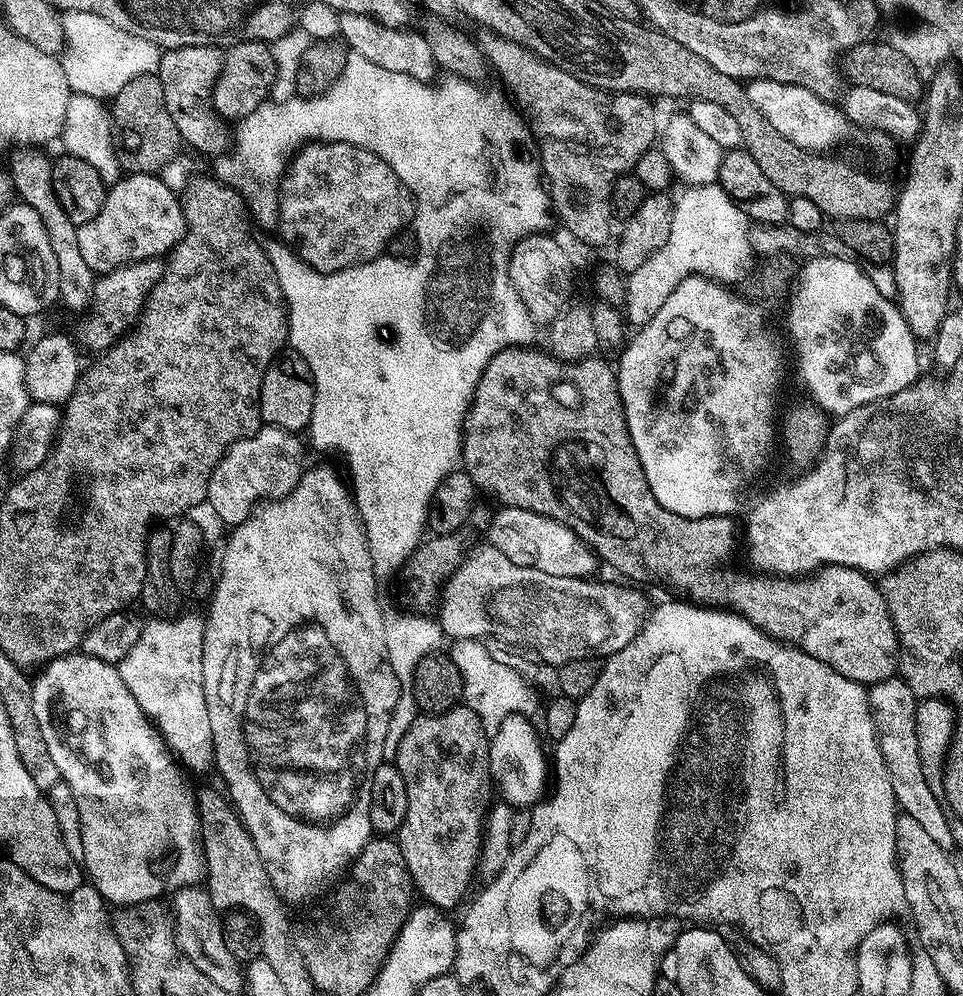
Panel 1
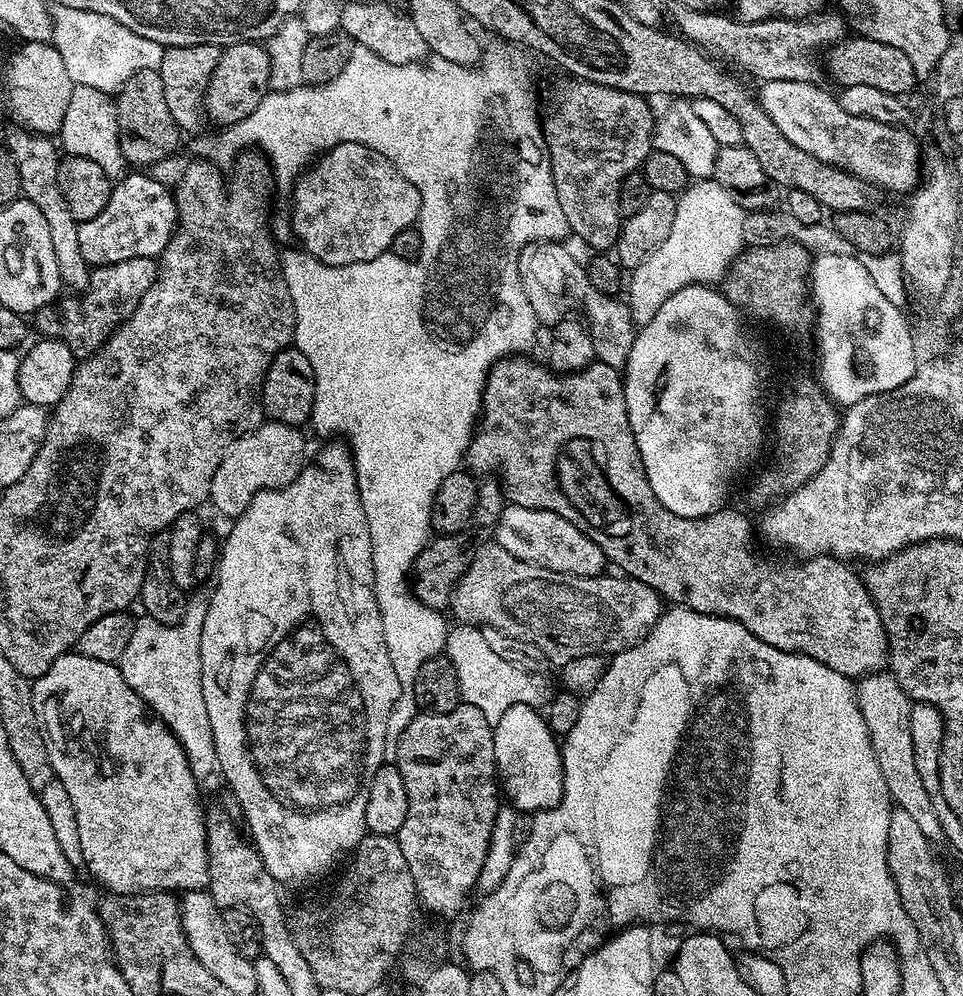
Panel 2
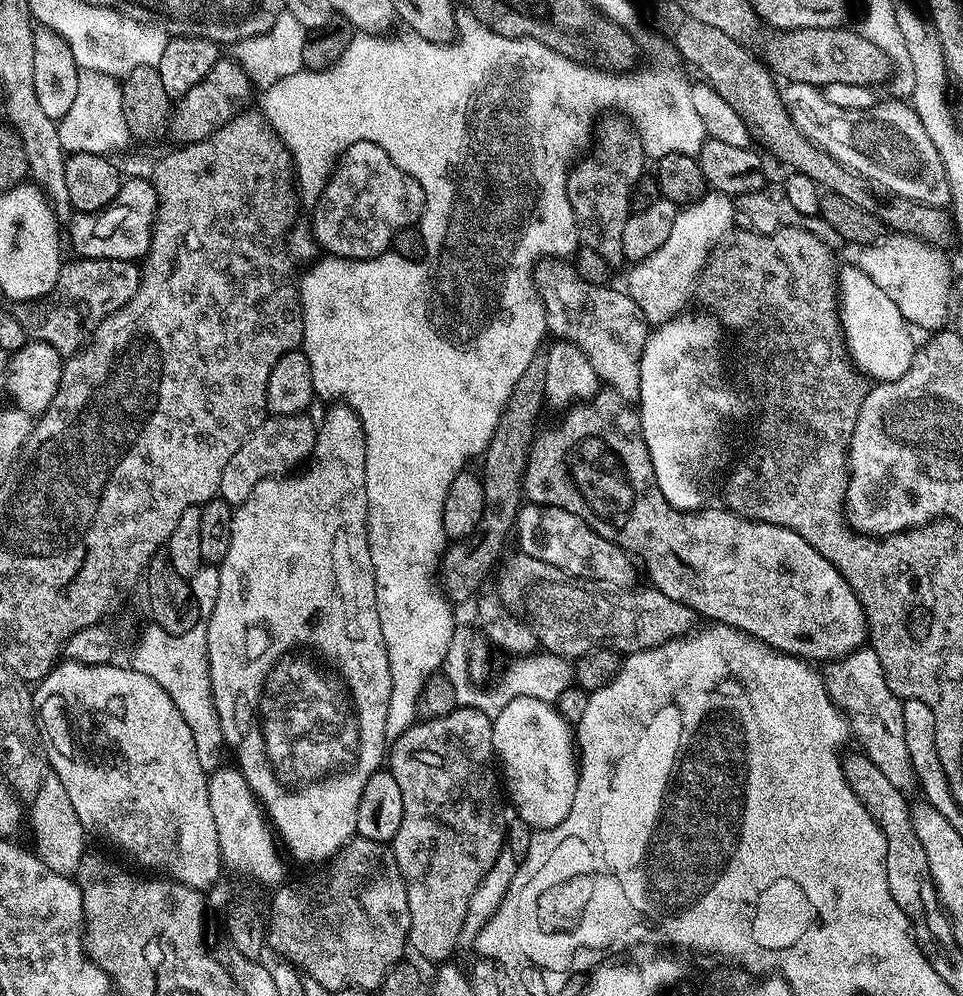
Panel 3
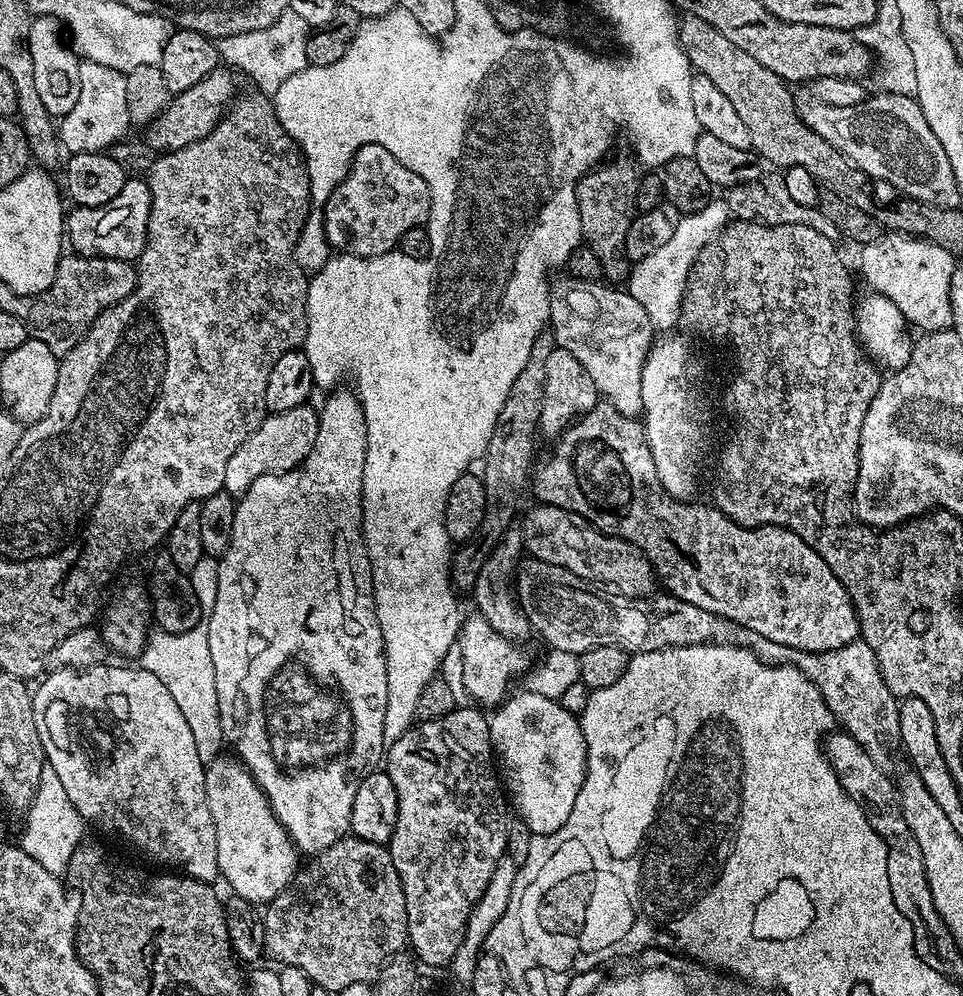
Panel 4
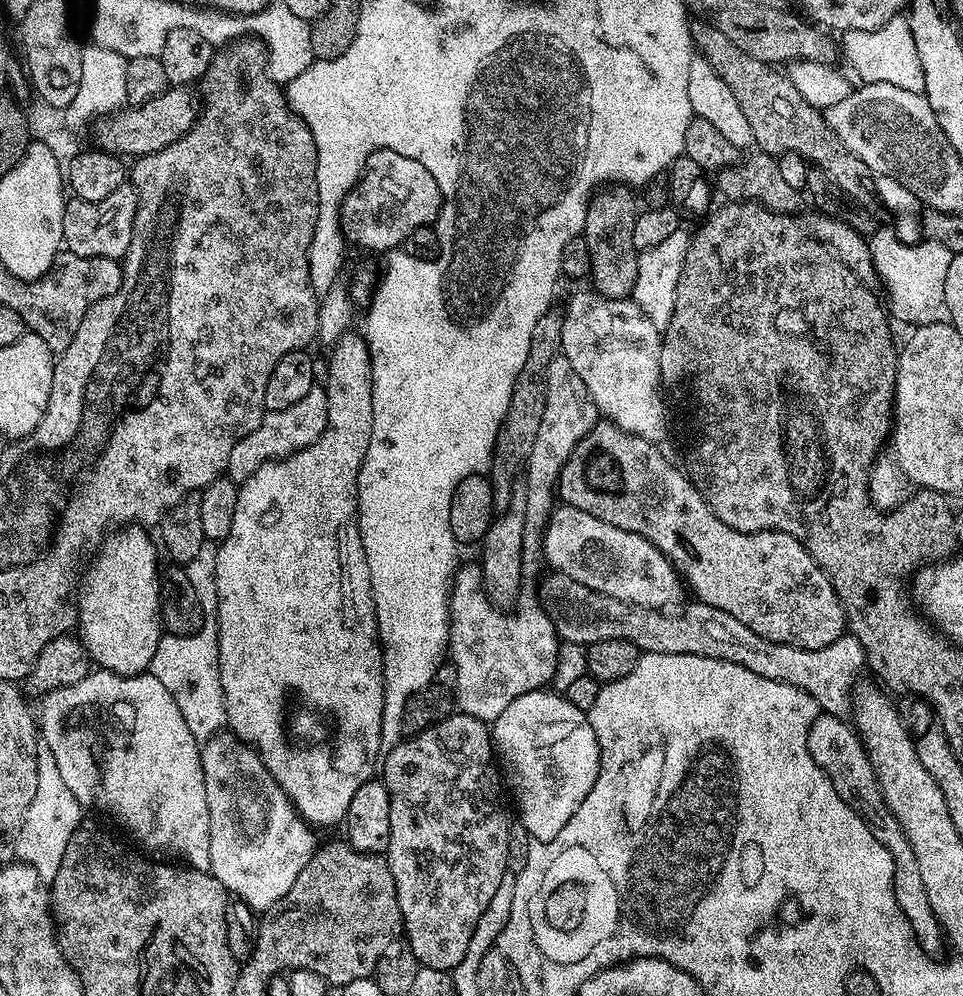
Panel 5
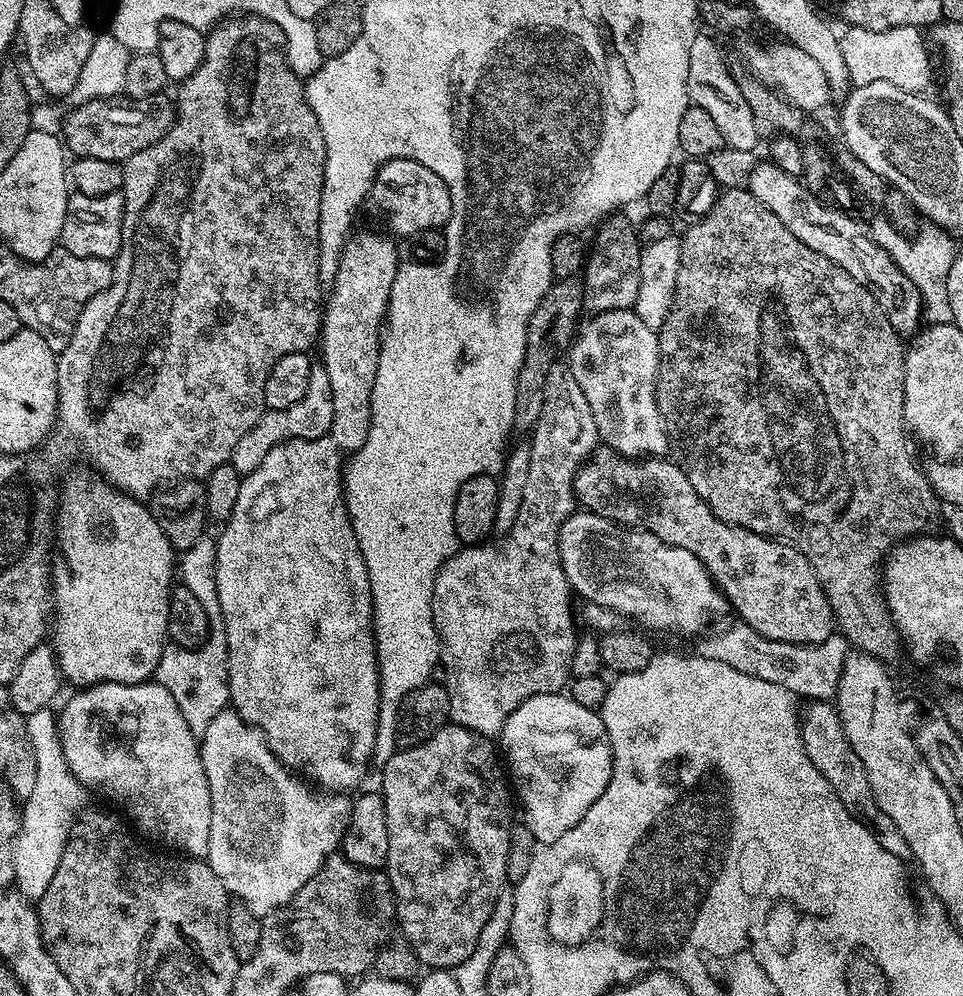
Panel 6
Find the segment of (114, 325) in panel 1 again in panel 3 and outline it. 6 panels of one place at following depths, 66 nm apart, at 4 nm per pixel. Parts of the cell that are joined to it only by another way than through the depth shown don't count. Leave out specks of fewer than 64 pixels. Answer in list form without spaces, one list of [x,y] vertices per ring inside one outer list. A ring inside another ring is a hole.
[[[72,258],[61,267],[57,284],[39,300],[17,303],[14,311],[29,341],[49,344],[62,358],[81,352],[110,314],[122,310],[138,294],[142,268],[135,260]]]

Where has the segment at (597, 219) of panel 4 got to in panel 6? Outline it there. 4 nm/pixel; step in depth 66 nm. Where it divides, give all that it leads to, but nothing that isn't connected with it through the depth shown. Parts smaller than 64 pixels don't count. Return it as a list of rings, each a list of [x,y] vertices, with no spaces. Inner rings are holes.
[[[612,214],[599,221],[595,229],[596,241],[590,244],[590,251],[582,269],[584,306],[592,314],[623,308],[631,309],[638,298],[642,241],[638,235],[637,225],[632,225],[626,217],[620,215],[624,214]]]

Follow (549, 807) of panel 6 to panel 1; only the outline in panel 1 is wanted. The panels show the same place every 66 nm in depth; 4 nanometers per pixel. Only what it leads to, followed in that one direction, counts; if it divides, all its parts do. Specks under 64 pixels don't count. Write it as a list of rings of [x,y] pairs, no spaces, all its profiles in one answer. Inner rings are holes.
[[[527,715],[508,716],[488,741],[488,775],[494,788],[496,784],[500,791],[499,799],[511,804],[513,809],[535,805],[545,793],[544,779],[550,776],[549,761],[548,764],[544,761],[544,752],[540,749],[541,737],[538,732],[536,737],[530,721]]]

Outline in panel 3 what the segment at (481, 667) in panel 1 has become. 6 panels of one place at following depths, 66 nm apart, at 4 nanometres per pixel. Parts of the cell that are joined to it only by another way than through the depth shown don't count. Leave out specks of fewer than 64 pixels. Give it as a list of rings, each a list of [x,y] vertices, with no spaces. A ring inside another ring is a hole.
[[[457,625],[451,634],[450,648],[447,650],[444,673],[454,683],[455,698],[459,707],[482,710],[488,717],[495,719],[507,703],[515,697],[538,698],[554,704],[563,690],[570,688],[574,682],[574,668],[567,657],[541,651],[530,656],[517,657],[496,678],[486,682],[472,682],[468,679],[468,657],[478,661],[484,650],[481,633],[475,625]]]

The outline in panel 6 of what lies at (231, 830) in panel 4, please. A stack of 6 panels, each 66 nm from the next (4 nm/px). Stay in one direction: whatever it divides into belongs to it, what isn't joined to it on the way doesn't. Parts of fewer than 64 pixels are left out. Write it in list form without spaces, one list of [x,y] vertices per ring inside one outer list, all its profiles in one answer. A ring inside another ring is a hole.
[[[234,710],[218,713],[198,743],[212,803],[206,863],[239,903],[250,906],[256,916],[269,916],[274,909],[290,903],[298,890],[314,878],[322,862],[341,847],[352,800],[344,794],[313,790],[301,777],[289,772],[272,753],[260,729],[247,724]]]

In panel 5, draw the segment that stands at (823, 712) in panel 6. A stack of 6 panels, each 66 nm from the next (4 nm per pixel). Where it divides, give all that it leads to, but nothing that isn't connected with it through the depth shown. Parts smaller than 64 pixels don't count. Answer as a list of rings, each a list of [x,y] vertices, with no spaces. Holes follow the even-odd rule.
[[[821,714],[810,726],[808,745],[810,758],[814,758],[814,762],[818,762],[818,766],[828,775],[842,802],[849,804],[855,815],[867,820],[868,831],[874,834],[874,838],[878,838],[878,842],[882,842],[882,846],[886,846],[886,850],[890,850],[890,858],[894,858],[896,904],[909,920],[913,934],[924,951],[932,957],[939,957],[940,951],[946,948],[944,929],[934,910],[930,910],[930,898],[926,898],[926,885],[922,883],[922,870],[918,867],[918,858],[914,858],[910,838],[906,838],[898,818],[894,818],[886,806],[876,771],[868,761],[864,744],[855,727],[847,719]]]

